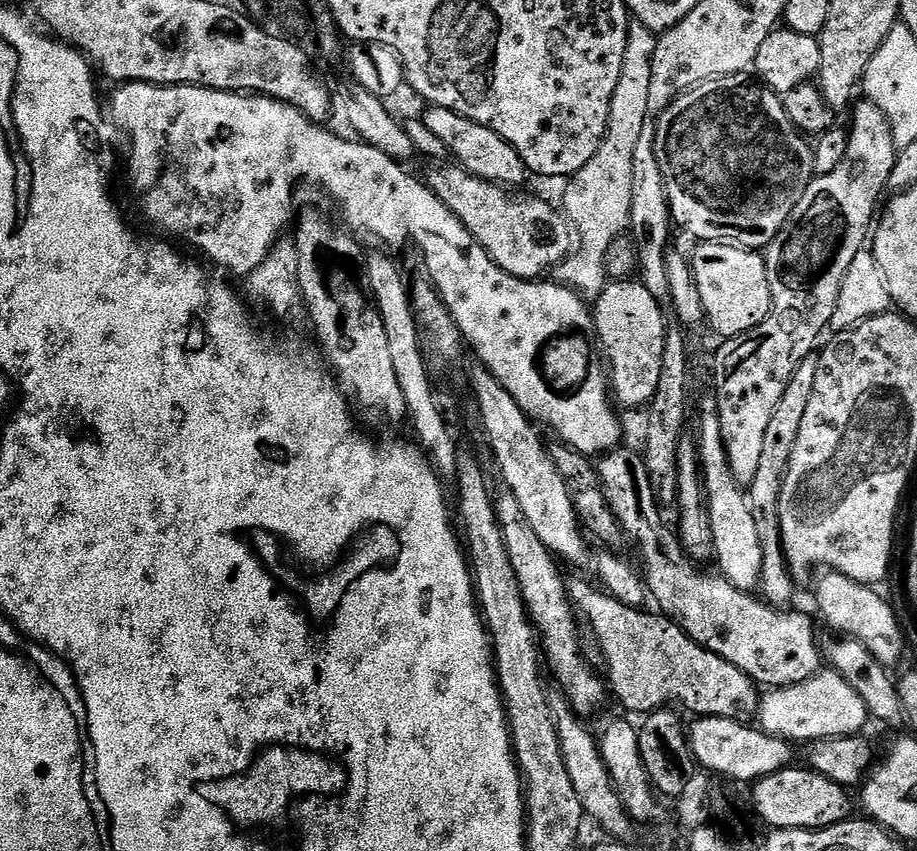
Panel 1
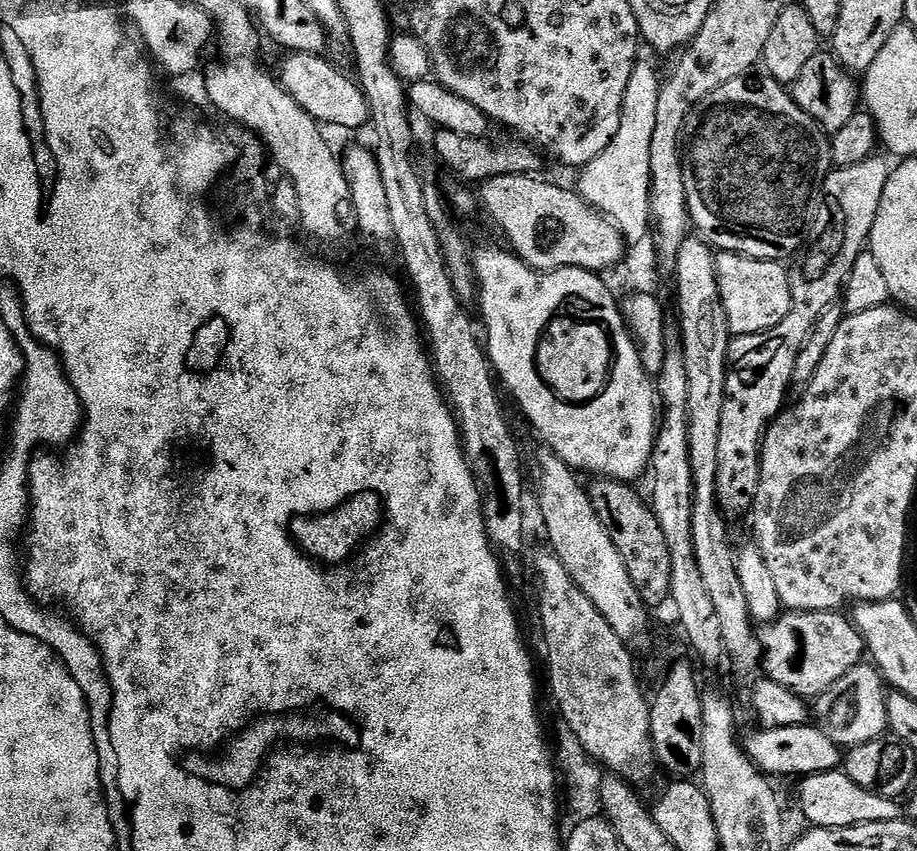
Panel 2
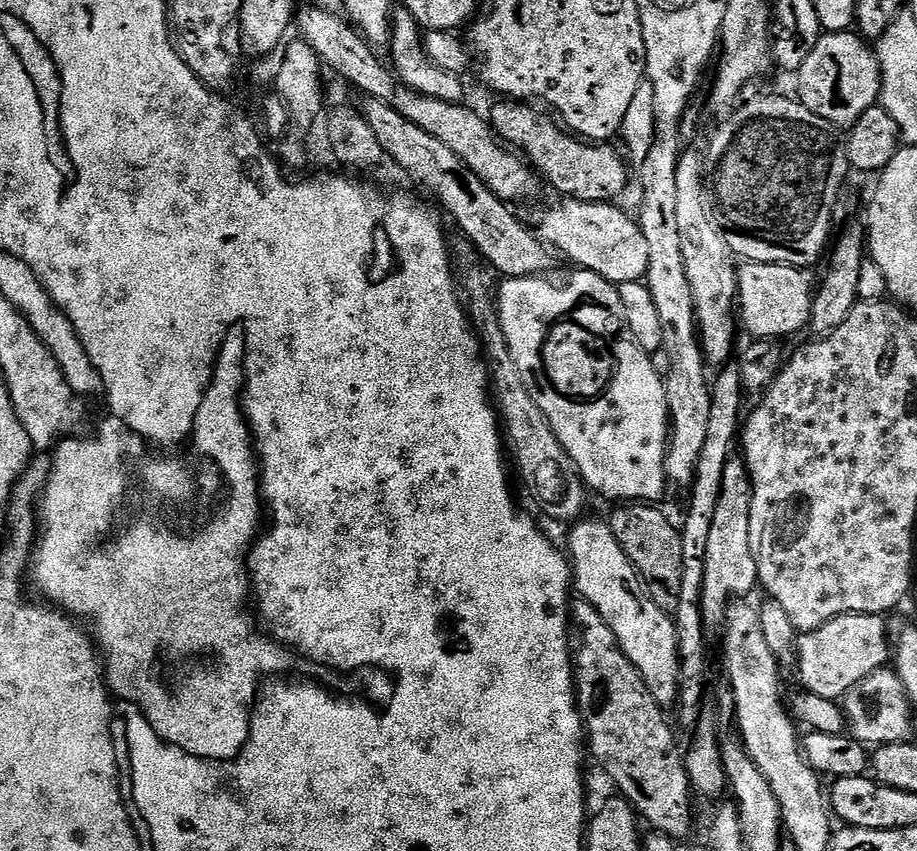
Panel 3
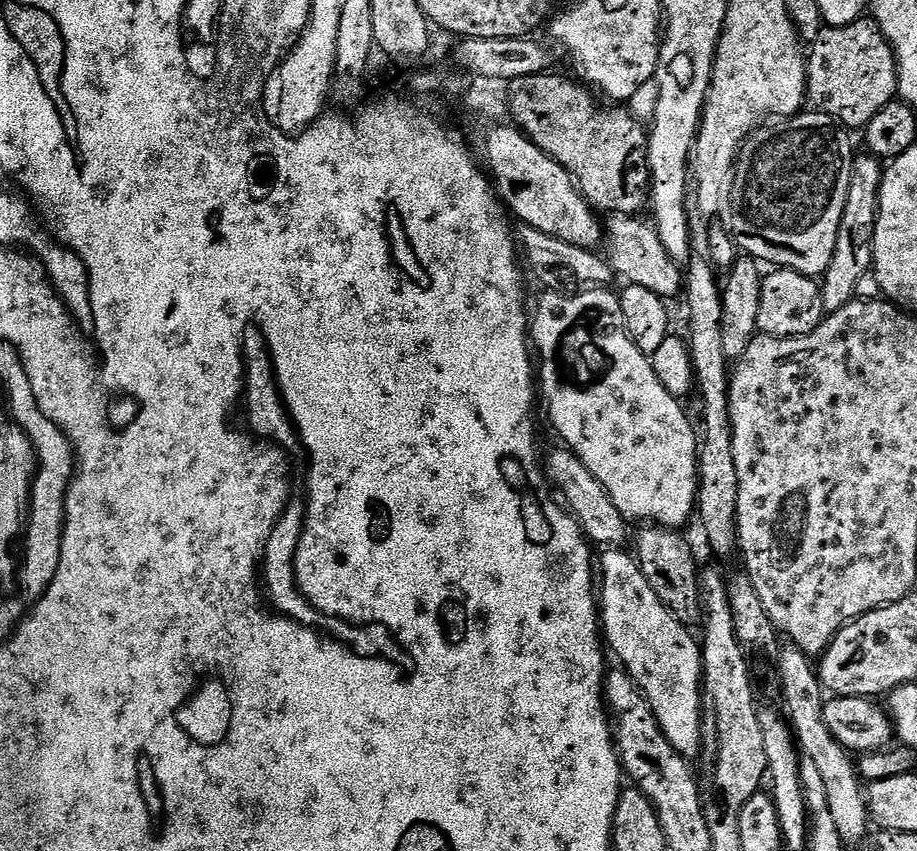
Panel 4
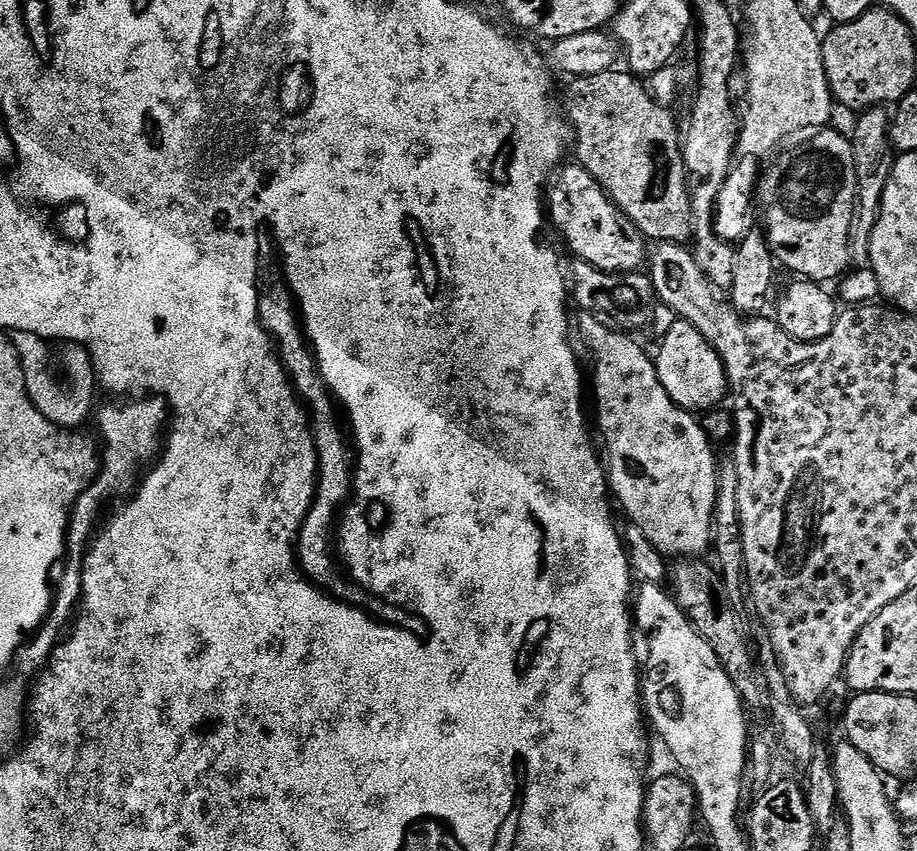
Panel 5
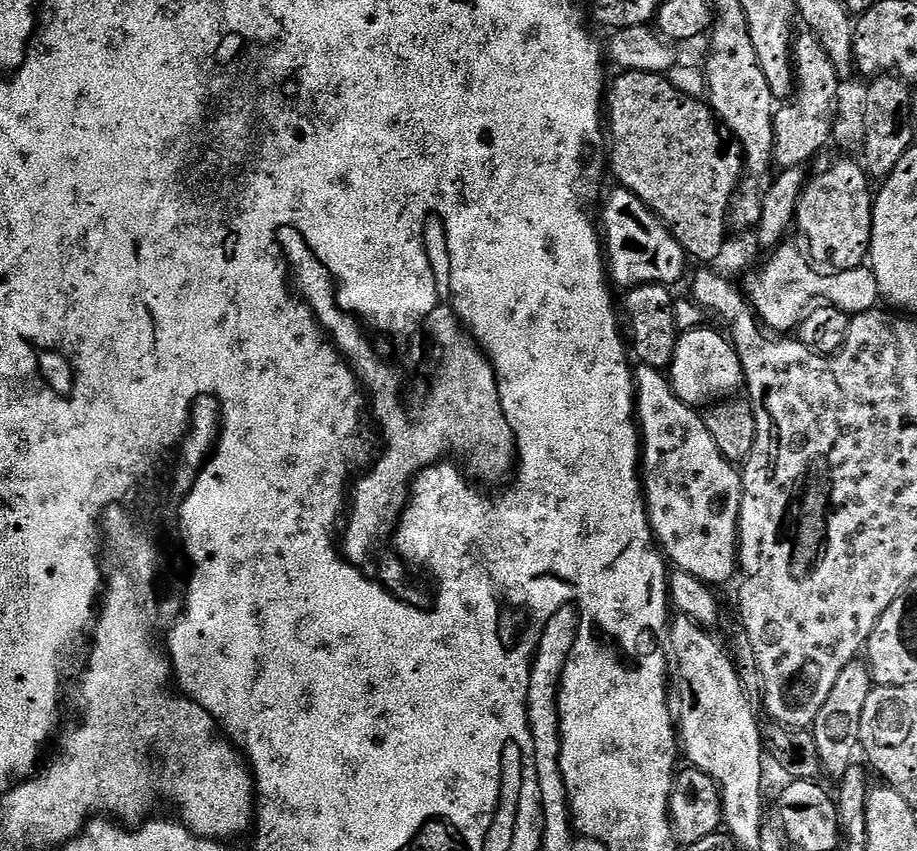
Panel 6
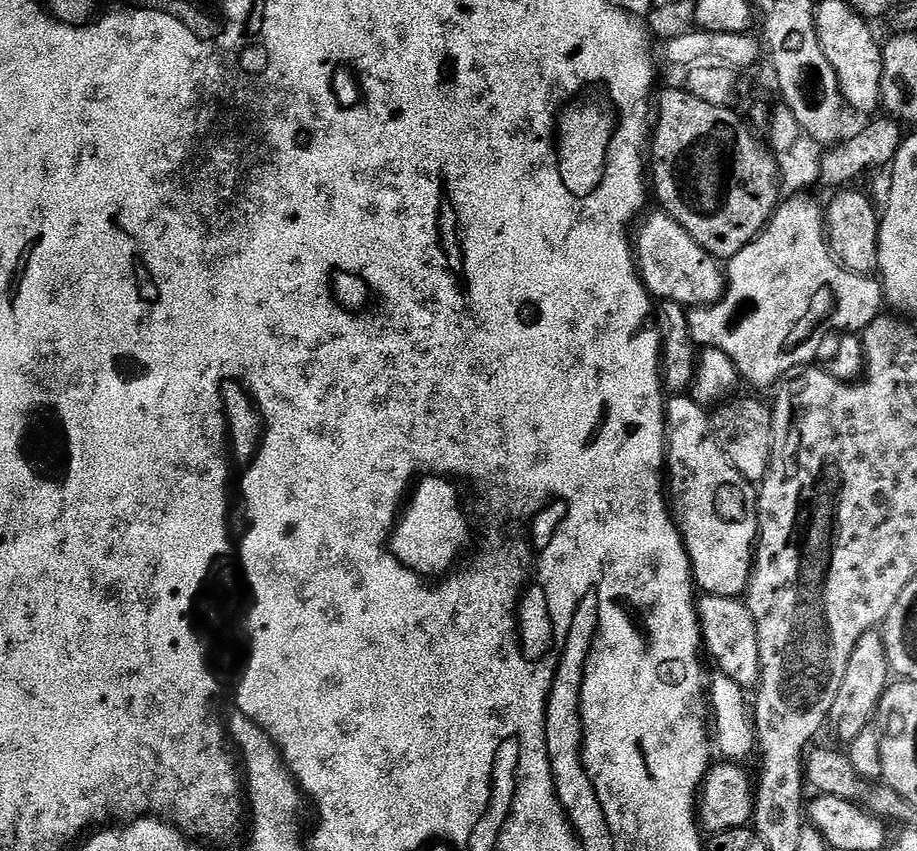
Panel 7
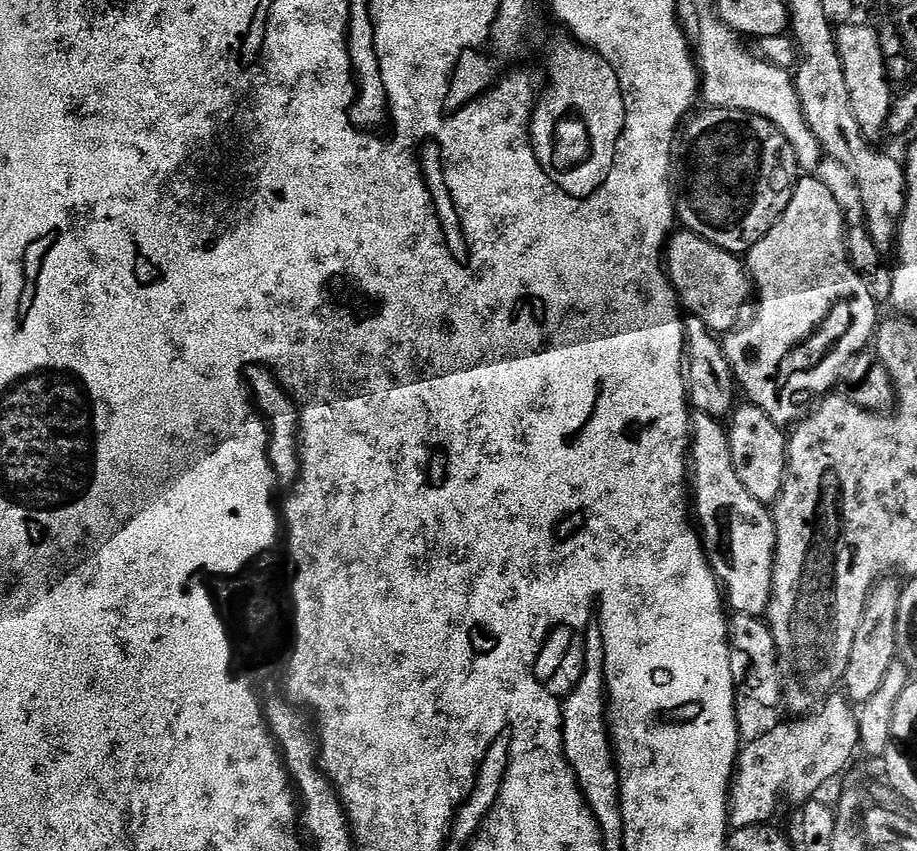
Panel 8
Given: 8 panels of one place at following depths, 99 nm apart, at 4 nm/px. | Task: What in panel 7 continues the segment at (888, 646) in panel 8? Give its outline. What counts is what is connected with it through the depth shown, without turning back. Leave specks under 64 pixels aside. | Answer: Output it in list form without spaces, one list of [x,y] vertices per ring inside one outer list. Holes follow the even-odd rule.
[[[873,630],[858,638],[858,646],[854,646],[854,654],[850,654],[850,663],[846,665],[846,675],[842,677],[842,687],[834,698],[834,706],[830,706],[827,727],[838,739],[851,742],[868,728],[872,719],[877,719],[880,700],[890,683],[890,669],[886,658],[884,637]]]

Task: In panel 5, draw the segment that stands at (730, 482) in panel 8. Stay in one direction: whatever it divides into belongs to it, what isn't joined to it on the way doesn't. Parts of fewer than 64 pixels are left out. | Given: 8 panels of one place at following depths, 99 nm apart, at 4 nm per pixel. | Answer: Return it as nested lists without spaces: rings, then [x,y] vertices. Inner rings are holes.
[[[588,314],[583,317],[585,320],[580,324],[580,336],[584,339],[586,347],[592,351],[592,364],[596,369],[593,370],[592,376],[590,372],[590,392],[596,395],[596,420],[594,416],[594,424],[600,427],[600,436],[604,439],[604,448],[602,444],[602,456],[606,461],[606,471],[608,474],[608,482],[611,493],[617,505],[624,507],[624,512],[629,516],[631,523],[638,530],[642,530],[642,534],[646,534],[646,538],[650,538],[650,542],[665,556],[665,558],[700,558],[705,554],[704,551],[711,549],[714,544],[714,525],[712,515],[716,513],[716,495],[718,494],[718,486],[720,485],[720,464],[716,456],[712,453],[714,448],[713,441],[709,440],[707,432],[704,431],[703,423],[693,413],[679,408],[667,394],[659,381],[656,373],[656,365],[653,357],[647,356],[638,345],[635,344],[633,337],[629,333],[619,331],[607,324],[603,320]]]

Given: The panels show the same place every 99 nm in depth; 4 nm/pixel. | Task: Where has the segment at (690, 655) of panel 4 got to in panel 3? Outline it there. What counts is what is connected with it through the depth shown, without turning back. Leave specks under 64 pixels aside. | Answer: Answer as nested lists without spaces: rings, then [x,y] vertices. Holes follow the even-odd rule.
[[[584,518],[575,525],[576,528],[568,536],[567,555],[570,557],[574,588],[583,599],[594,606],[602,614],[602,618],[614,630],[616,642],[622,646],[626,658],[634,662],[638,674],[642,674],[642,682],[646,682],[646,690],[658,702],[660,707],[668,710],[672,704],[677,703],[680,694],[680,639],[676,633],[676,621],[663,608],[659,608],[650,598],[648,591],[644,589],[644,581],[639,572],[630,562],[630,558],[622,550],[618,538],[612,532],[607,523],[600,520],[588,520]]]

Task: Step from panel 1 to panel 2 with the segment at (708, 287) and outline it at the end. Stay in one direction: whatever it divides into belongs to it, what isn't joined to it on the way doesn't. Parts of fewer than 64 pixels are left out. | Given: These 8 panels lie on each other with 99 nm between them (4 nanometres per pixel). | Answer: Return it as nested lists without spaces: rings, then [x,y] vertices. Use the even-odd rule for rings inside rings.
[[[735,252],[715,257],[721,311],[728,329],[736,336],[749,336],[773,329],[792,309],[791,275],[779,261],[756,260]]]

